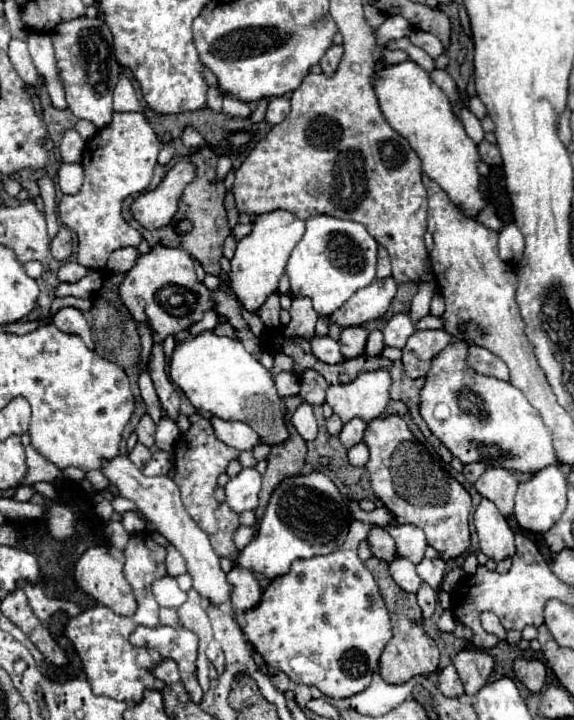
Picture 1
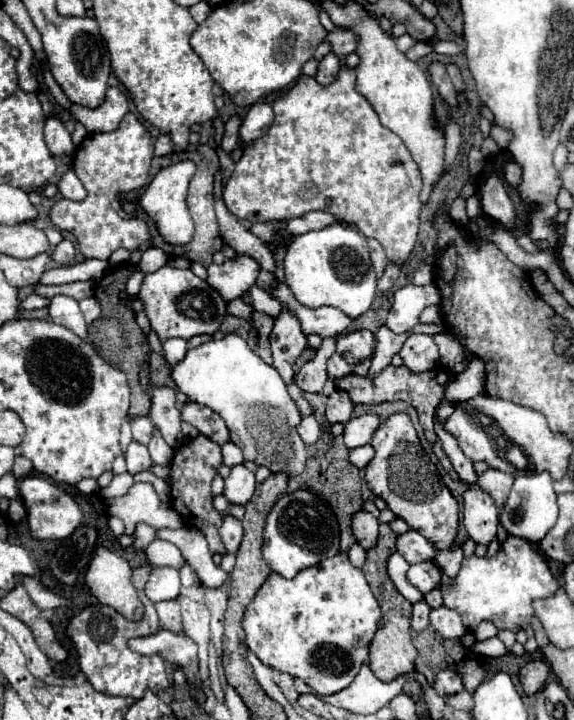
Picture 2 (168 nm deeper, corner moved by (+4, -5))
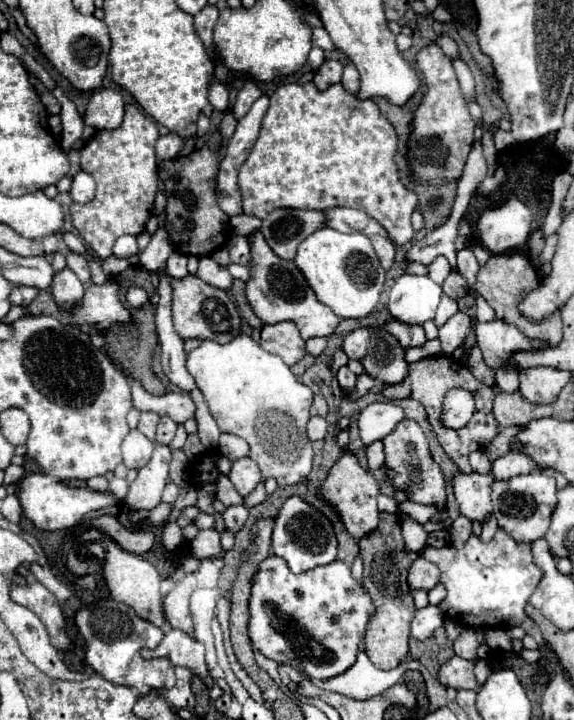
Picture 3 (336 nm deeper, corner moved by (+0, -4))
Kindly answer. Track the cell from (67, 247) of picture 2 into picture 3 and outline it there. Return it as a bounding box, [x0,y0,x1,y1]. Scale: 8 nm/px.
[65,253,91,283]

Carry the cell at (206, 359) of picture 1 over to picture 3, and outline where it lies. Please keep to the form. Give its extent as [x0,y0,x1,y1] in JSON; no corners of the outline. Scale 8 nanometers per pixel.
[187,335,313,487]

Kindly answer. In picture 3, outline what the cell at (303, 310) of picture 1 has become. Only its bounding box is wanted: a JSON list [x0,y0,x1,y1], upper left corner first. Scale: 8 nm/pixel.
[261,321,305,367]

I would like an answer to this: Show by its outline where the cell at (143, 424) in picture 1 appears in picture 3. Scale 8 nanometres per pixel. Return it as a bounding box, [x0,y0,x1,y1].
[137,411,159,441]

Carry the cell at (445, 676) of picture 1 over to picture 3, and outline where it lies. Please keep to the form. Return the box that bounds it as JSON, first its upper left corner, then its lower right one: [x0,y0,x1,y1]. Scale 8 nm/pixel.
[439,657,477,689]

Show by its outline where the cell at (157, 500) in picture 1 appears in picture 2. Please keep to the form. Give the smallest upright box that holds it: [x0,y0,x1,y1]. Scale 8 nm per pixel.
[101,472,133,498]

